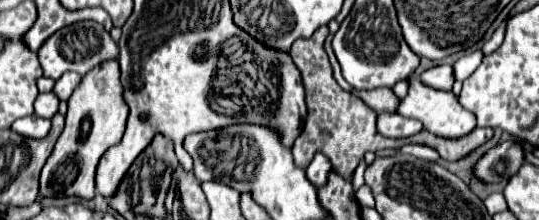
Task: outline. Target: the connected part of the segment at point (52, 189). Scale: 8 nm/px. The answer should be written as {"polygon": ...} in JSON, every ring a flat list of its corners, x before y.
{"polygon":[[107,61,99,67,93,67,87,75,81,77,81,83,67,101,65,129,57,139,57,145,47,159,41,171,41,197,63,197,77,195,83,199,93,199,95,195,95,169,101,155,121,141,125,131,125,121,129,107,123,99,123,85,119,81,119,61]]}

